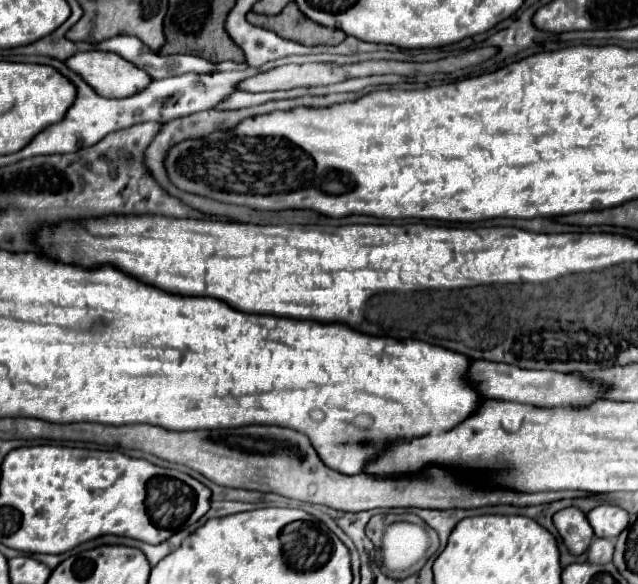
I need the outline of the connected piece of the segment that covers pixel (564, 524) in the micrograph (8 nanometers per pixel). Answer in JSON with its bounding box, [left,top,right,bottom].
[553,508,593,554]

